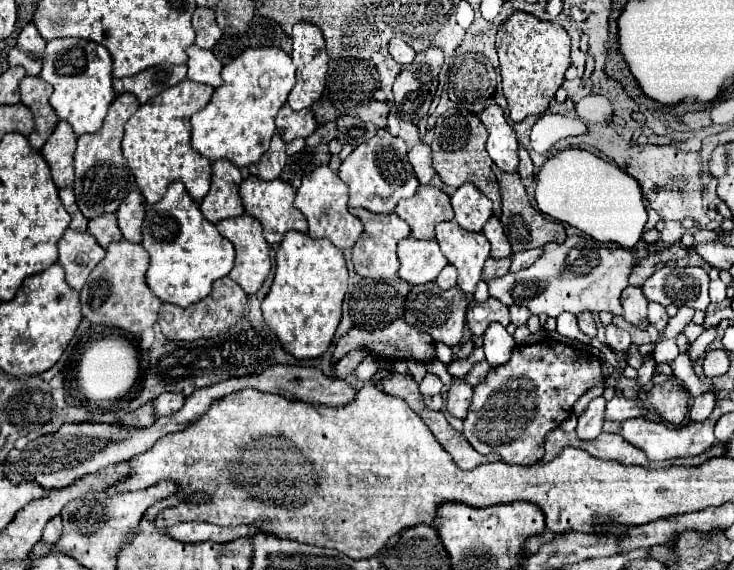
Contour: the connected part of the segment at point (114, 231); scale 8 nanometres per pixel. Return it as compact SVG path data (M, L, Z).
M100 215L100 217L94 217L88 221L88 231L96 237L96 241L106 249L112 241L120 241L122 239L122 233L118 229L118 223L116 223L116 215Z

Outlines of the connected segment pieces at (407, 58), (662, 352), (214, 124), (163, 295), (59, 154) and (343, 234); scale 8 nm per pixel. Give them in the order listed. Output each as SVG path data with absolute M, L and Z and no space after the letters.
M390 39L390 43L388 43L388 53L392 55L392 59L396 61L396 63L400 63L400 65L408 65L408 63L412 63L414 61L414 49L410 47L410 45L406 45L404 41L400 41L400 39Z
M664 339L654 349L654 361L656 363L672 363L678 357L678 345L676 339Z
M248 47L236 59L222 67L222 85L214 89L210 103L192 117L192 147L206 159L228 159L238 167L248 167L268 151L276 131L274 119L286 103L296 81L296 67L278 47Z
M182 181L168 187L164 199L152 205L144 217L142 245L150 253L146 283L162 303L188 307L210 295L212 283L230 273L234 265L234 247L220 237L218 229L204 219L198 203L188 195Z
M60 121L42 147L42 155L50 165L52 179L56 187L72 187L74 183L74 165L72 157L76 151L76 135L68 121Z
M320 165L318 169L314 169L310 175L306 175L302 179L302 185L294 199L294 207L300 209L304 213L304 217L308 219L308 225L310 225L308 235L312 239L326 237L338 249L352 247L362 233L362 223L358 221L358 217L350 215L350 211L348 211L348 187L338 177L338 173L332 171L328 165Z

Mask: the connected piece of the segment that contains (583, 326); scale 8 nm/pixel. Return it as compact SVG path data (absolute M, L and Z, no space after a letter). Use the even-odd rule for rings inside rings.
M580 313L578 315L578 327L580 327L580 331L584 333L584 335L588 335L588 337L594 337L596 335L596 323L594 323L594 317L592 317L592 313Z

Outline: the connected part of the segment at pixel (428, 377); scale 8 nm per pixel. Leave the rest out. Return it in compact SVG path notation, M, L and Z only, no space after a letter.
M427 372L424 379L420 383L420 392L422 395L436 395L441 392L443 383L440 378L430 372Z

